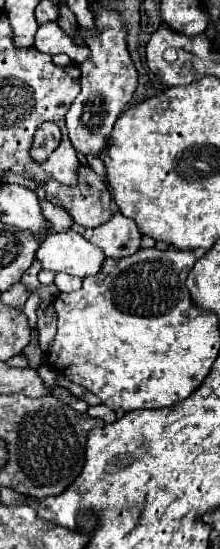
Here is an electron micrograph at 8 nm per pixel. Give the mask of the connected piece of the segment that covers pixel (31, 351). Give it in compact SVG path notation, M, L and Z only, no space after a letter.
M29 343L29 345L25 347L23 355L29 359L31 369L37 369L37 367L39 367L39 361L41 361L41 349L39 349L35 343Z

